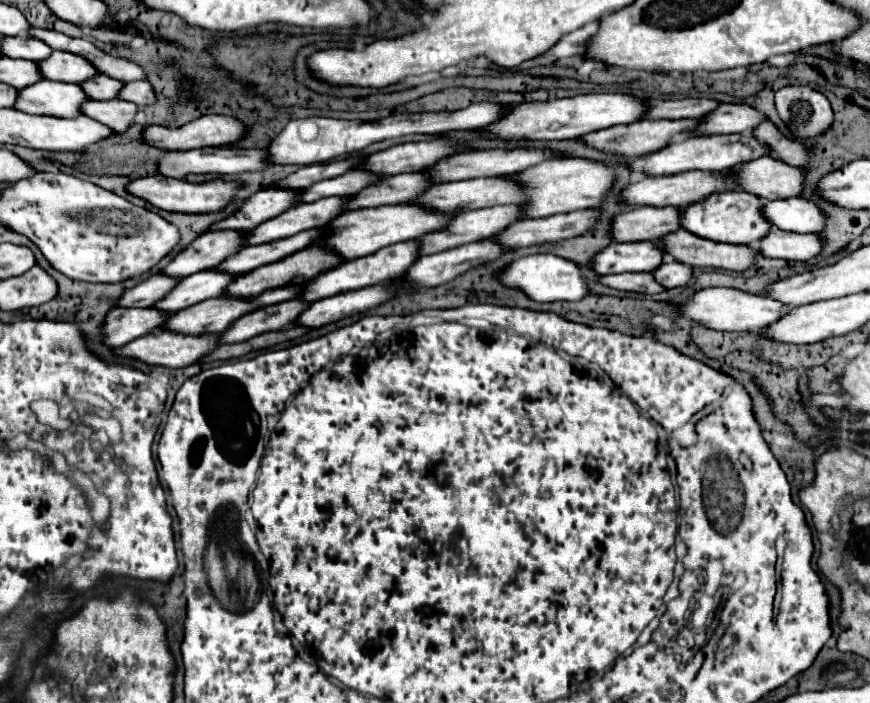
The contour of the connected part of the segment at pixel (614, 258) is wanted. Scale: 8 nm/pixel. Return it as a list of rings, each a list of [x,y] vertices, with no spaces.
[[[630,241],[630,243],[610,243],[594,259],[594,269],[598,275],[626,273],[626,271],[654,271],[664,257],[664,247],[658,241]]]

